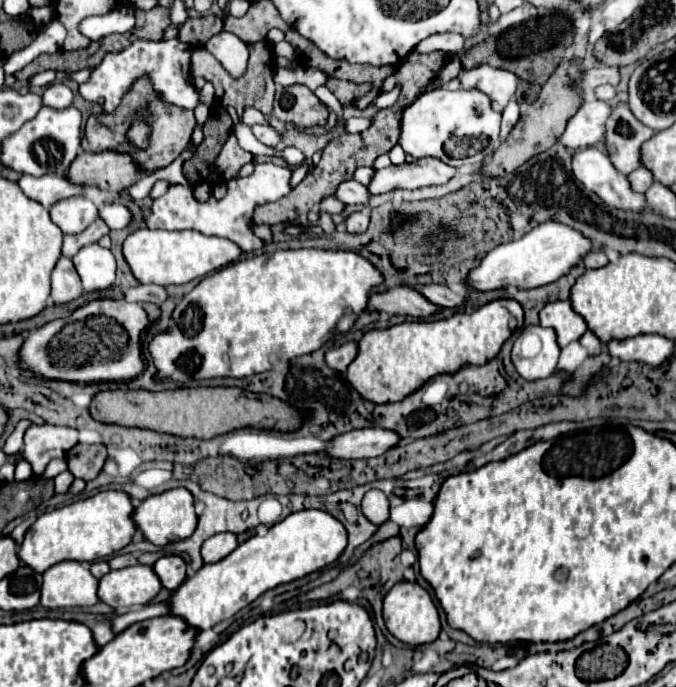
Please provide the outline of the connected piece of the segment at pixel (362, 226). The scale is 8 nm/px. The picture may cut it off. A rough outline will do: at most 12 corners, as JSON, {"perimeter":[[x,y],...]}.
{"perimeter":[[369,211],[347,217],[349,233],[363,233],[369,225]]}

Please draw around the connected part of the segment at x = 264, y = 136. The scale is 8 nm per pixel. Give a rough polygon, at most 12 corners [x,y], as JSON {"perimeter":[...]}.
{"perimeter":[[253,125],[251,131],[267,147],[281,135],[271,125]]}

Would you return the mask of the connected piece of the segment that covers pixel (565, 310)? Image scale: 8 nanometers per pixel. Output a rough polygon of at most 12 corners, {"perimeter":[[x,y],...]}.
{"perimeter":[[569,299],[541,309],[541,327],[555,329],[559,347],[577,341],[587,323]]}

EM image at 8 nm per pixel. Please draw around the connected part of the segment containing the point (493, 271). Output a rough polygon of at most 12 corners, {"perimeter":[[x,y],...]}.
{"perimeter":[[545,221],[489,251],[465,281],[479,291],[533,289],[593,249]]}

